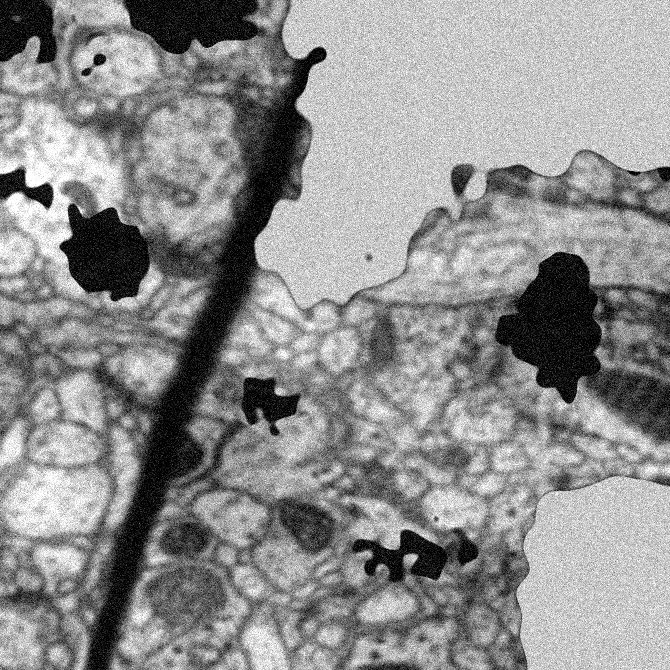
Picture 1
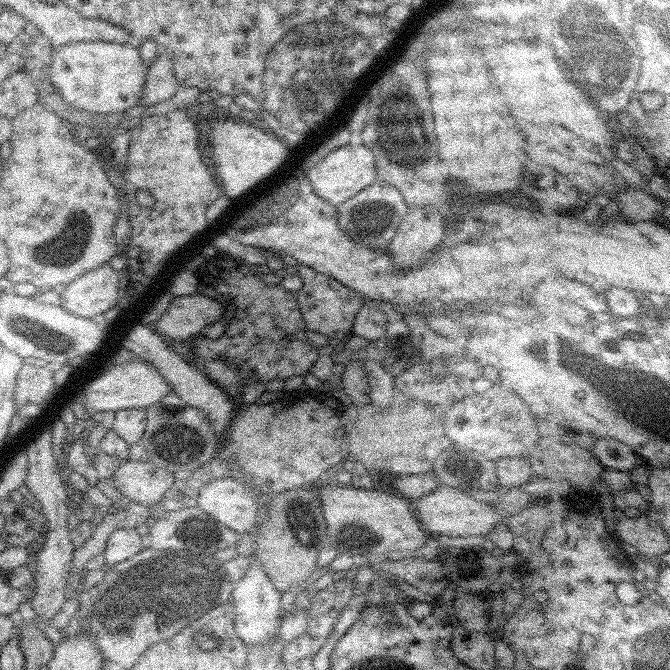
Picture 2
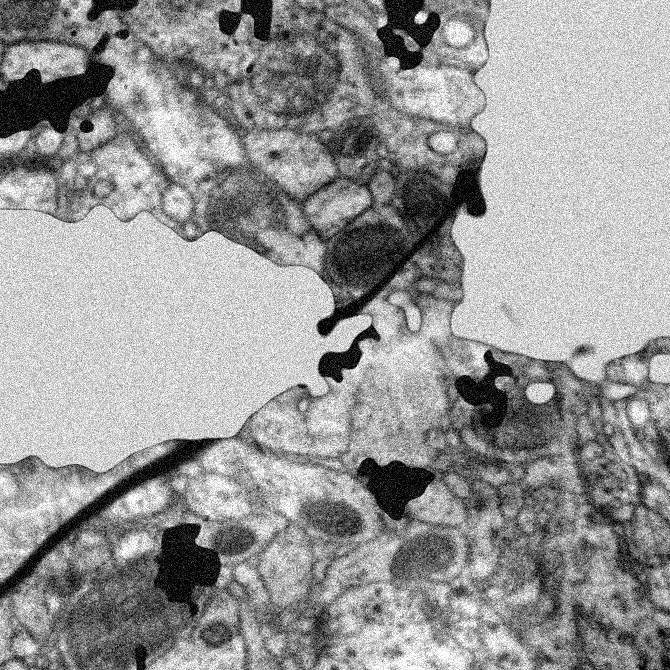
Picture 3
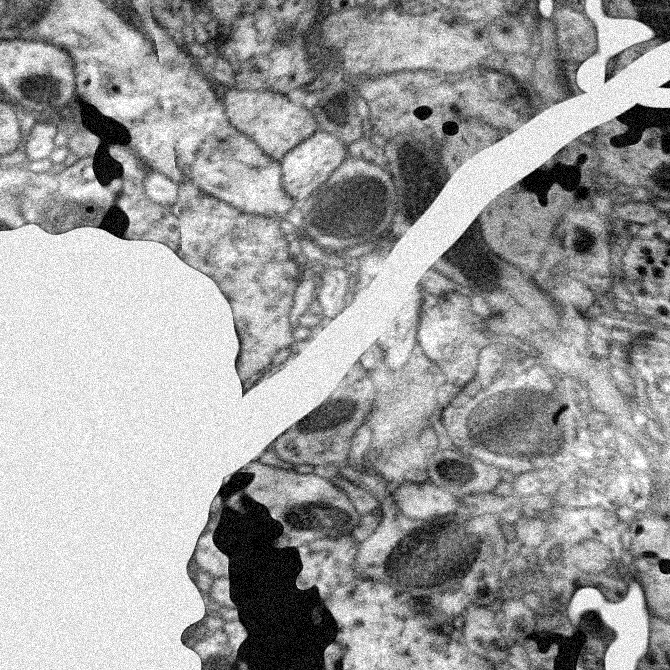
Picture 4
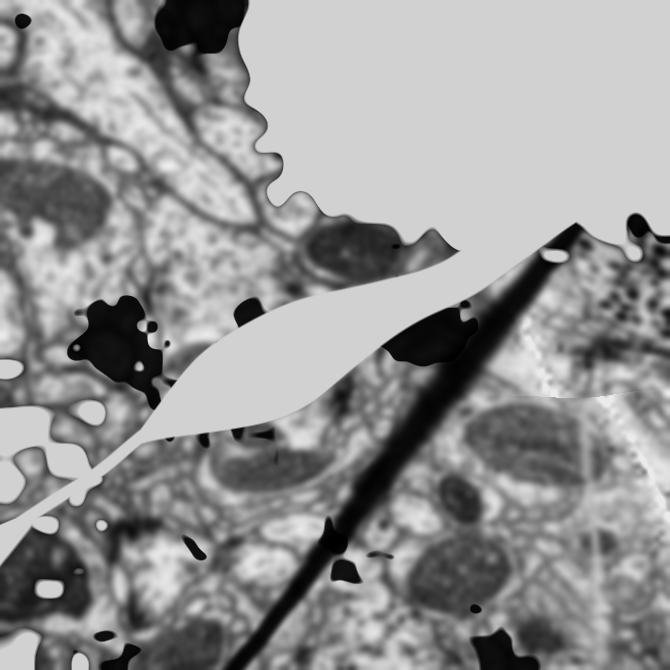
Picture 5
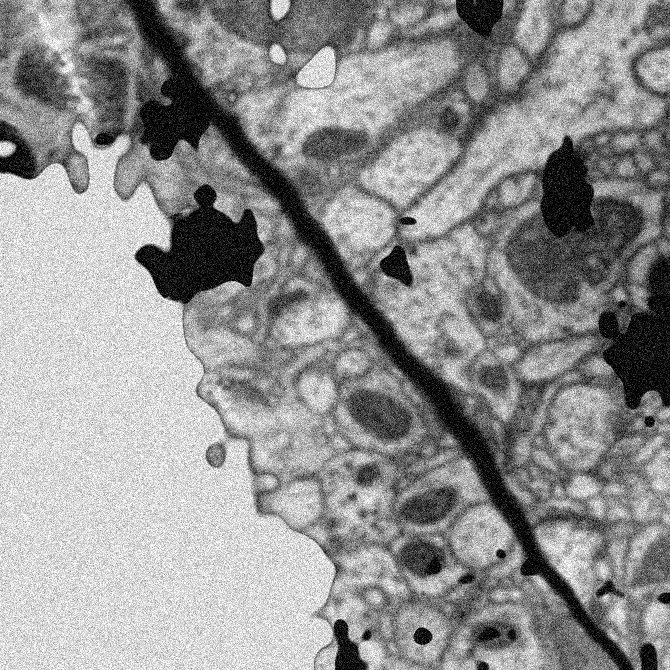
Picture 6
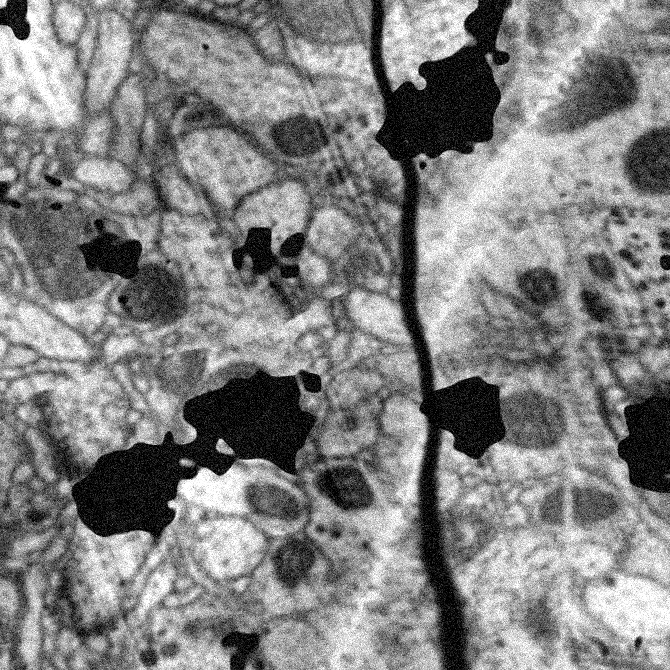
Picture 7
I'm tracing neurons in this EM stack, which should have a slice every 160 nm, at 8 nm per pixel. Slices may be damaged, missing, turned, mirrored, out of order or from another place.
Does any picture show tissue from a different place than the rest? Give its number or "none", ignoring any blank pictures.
none

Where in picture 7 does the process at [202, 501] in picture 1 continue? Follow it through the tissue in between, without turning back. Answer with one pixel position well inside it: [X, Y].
[229, 547]

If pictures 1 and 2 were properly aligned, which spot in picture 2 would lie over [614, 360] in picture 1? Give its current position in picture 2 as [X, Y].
[626, 365]

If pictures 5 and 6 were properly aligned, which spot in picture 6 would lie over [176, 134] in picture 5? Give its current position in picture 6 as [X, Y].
[457, 162]

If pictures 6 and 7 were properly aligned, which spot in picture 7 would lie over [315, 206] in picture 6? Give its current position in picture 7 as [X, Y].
[328, 194]

